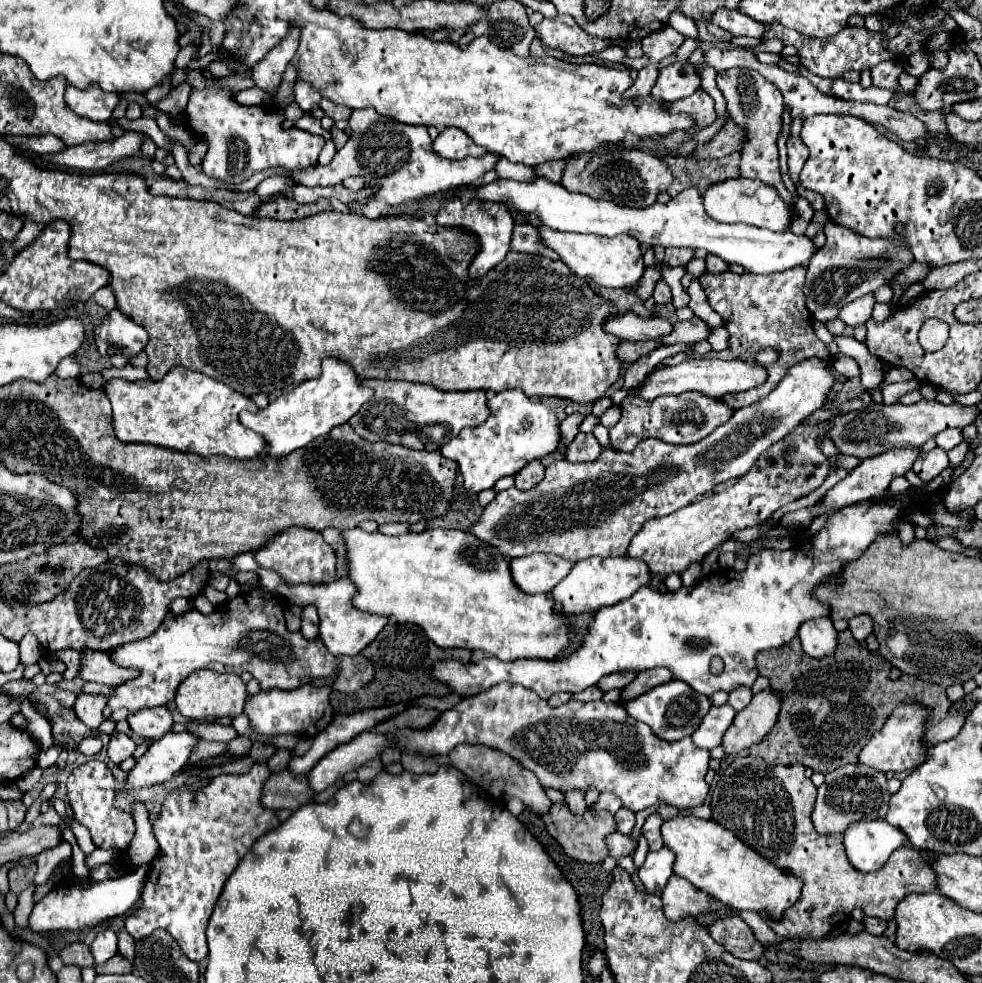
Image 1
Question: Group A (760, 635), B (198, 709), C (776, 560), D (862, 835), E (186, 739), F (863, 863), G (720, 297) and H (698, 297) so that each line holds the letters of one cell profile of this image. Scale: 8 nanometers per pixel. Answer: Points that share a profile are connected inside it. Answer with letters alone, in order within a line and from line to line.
A C
B
D F
E
G
H

